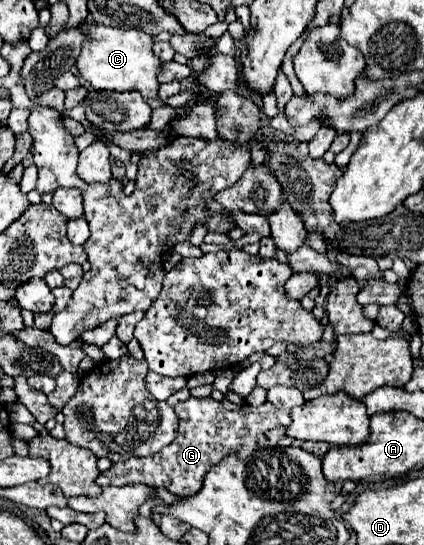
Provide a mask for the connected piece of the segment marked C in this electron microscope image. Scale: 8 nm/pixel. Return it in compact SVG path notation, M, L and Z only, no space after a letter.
M83 22L79 26L85 34L87 40L81 48L81 54L75 62L79 74L95 88L95 90L117 90L117 92L125 92L125 90L137 90L141 92L143 98L155 98L157 90L159 90L159 80L157 80L157 72L159 72L159 58L153 54L151 44L153 38L141 30L125 30L125 28L113 28L113 26L103 26L103 24L93 24L93 22Z

